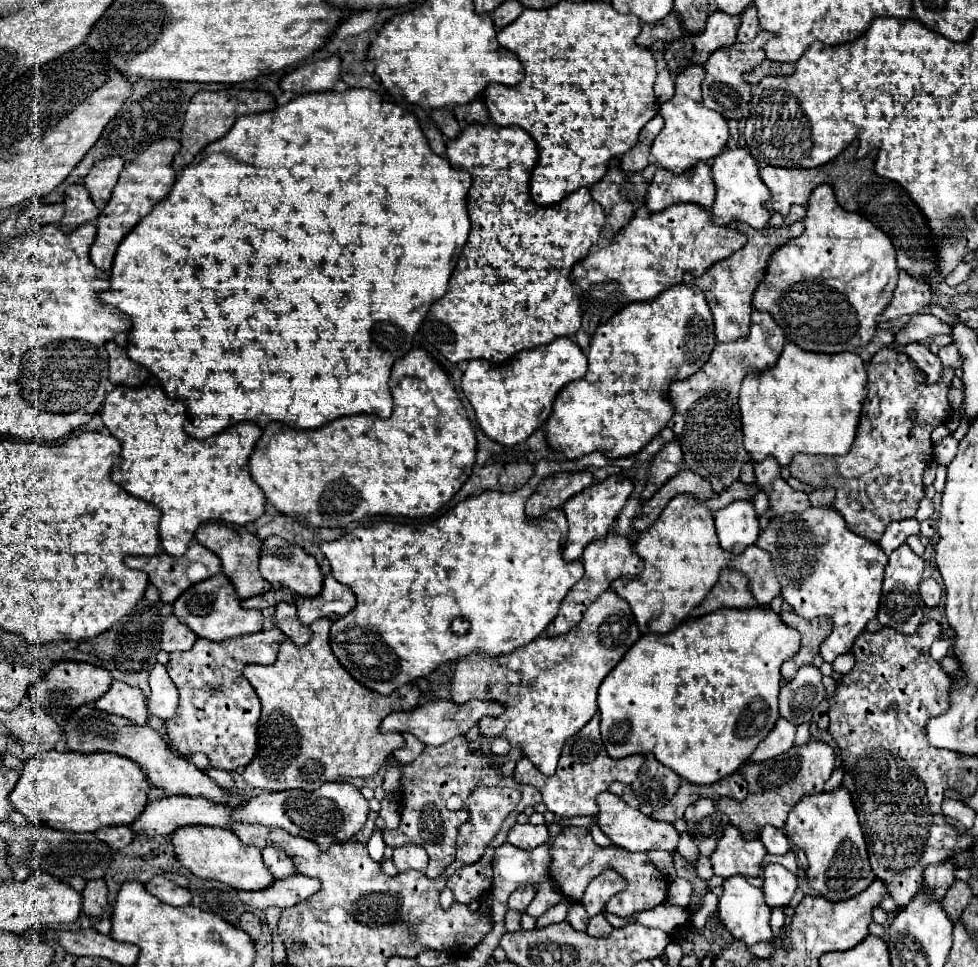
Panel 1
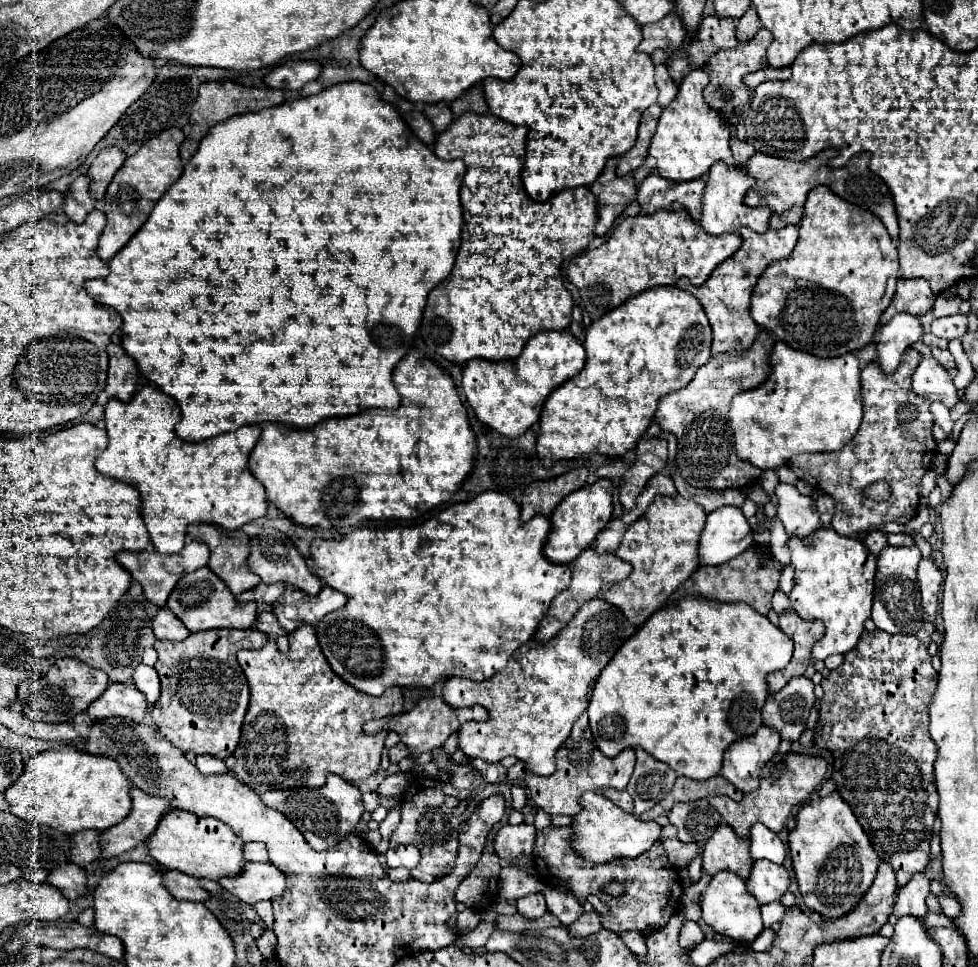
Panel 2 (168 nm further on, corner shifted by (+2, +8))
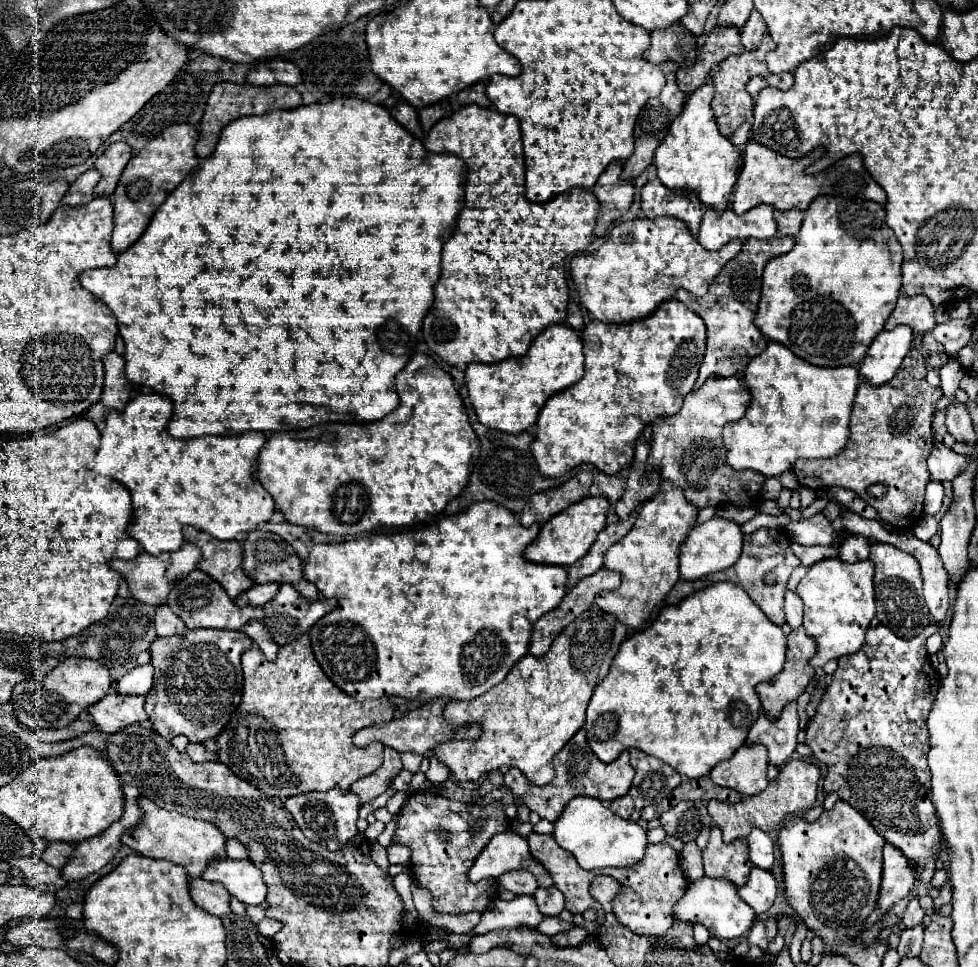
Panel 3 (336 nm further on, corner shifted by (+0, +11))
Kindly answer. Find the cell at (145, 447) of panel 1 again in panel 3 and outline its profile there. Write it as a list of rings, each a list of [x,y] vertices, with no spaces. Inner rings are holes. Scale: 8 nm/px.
[[[152,392],[138,394],[122,412],[110,410],[106,418],[102,442],[96,458],[90,462],[90,468],[118,480],[130,490],[134,514],[128,534],[132,534],[132,538],[136,538],[148,554],[158,556],[162,552],[174,552],[182,546],[182,526],[186,524],[192,524],[214,538],[234,540],[238,532],[250,532],[260,522],[268,522],[274,512],[274,500],[256,478],[256,458],[266,442],[266,436],[262,432],[244,432],[238,436],[202,436],[194,440],[178,440],[168,436],[168,422],[172,414],[174,404],[162,394]]]

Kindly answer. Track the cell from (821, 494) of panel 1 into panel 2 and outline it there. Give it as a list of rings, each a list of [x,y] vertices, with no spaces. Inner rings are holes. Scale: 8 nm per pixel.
[[[820,495],[816,505],[818,505],[822,527],[830,529],[830,521],[832,521],[832,515],[834,515],[834,499],[830,499],[830,495]]]

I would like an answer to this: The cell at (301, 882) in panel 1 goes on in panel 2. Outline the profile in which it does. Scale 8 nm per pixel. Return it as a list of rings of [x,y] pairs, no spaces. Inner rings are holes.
[[[246,863],[236,877],[224,877],[220,885],[248,905],[274,899],[284,893],[286,875],[270,863]]]

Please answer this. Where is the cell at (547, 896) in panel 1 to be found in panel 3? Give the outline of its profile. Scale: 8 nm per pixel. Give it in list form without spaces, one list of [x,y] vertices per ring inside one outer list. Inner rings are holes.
[[[516,896],[510,902],[494,900],[492,906],[488,906],[488,910],[482,914],[480,924],[472,930],[472,936],[480,936],[498,928],[536,928],[542,918],[544,914],[540,914],[532,896]]]

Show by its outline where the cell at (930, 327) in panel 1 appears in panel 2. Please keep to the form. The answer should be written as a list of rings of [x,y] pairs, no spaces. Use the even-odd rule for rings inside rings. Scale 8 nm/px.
[[[908,313],[894,315],[892,321],[878,329],[876,333],[876,351],[878,351],[878,365],[884,373],[894,373],[902,353],[912,347],[922,337],[920,321],[910,317]]]

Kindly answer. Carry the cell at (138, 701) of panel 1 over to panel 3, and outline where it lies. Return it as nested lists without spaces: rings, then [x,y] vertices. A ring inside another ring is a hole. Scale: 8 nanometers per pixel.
[[[112,692],[104,696],[100,702],[92,704],[88,712],[92,714],[98,728],[106,734],[114,734],[124,726],[148,720],[148,714],[144,712],[144,696],[118,692]]]

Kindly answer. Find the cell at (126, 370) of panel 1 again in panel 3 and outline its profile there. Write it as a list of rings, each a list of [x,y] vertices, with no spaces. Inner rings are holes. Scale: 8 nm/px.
[[[110,352],[104,356],[104,370],[106,370],[106,378],[104,378],[104,390],[102,390],[102,404],[106,408],[112,410],[124,410],[124,406],[130,402],[130,394],[132,394],[132,384],[128,382],[126,374],[124,374],[124,356]]]

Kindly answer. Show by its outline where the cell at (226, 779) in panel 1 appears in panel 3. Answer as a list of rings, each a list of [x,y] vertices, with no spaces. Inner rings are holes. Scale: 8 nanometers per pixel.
[[[188,744],[188,748],[186,748],[186,752],[188,752],[188,756],[194,760],[194,762],[206,762],[206,760],[218,760],[216,758],[216,754],[212,754],[212,752],[208,752],[206,748],[204,748],[204,744]]]

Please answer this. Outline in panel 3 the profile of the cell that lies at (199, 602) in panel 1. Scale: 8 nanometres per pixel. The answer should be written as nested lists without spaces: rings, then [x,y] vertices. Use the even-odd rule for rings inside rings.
[[[192,570],[186,578],[178,580],[168,596],[168,606],[176,612],[188,628],[224,628],[224,630],[242,630],[248,618],[242,614],[232,598],[228,598],[226,590],[202,570]]]

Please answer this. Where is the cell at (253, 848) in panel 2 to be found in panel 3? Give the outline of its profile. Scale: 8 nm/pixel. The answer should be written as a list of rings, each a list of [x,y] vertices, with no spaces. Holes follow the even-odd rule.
[[[228,840],[226,844],[226,852],[228,852],[228,858],[248,858],[248,846],[244,846],[242,842],[236,842],[236,840]]]

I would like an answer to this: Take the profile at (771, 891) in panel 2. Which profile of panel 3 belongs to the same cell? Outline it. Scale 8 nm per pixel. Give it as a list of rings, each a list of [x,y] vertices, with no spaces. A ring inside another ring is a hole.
[[[752,868],[748,882],[738,888],[740,898],[754,908],[756,914],[764,914],[772,908],[774,898],[778,894],[778,880],[770,870],[760,870]]]

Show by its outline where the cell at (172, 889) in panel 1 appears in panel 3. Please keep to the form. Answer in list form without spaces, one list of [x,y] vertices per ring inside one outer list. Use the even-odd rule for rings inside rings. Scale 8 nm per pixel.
[[[202,878],[190,880],[190,894],[194,902],[204,908],[210,914],[216,914],[218,918],[226,916],[230,912],[230,894],[220,882],[208,882]]]

